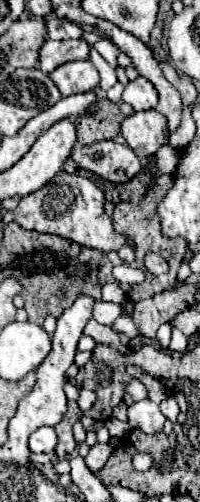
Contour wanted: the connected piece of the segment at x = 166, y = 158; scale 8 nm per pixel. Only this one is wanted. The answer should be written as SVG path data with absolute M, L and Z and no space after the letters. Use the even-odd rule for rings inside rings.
M168 144L157 150L156 159L160 173L172 176L176 172L180 156L178 151Z

